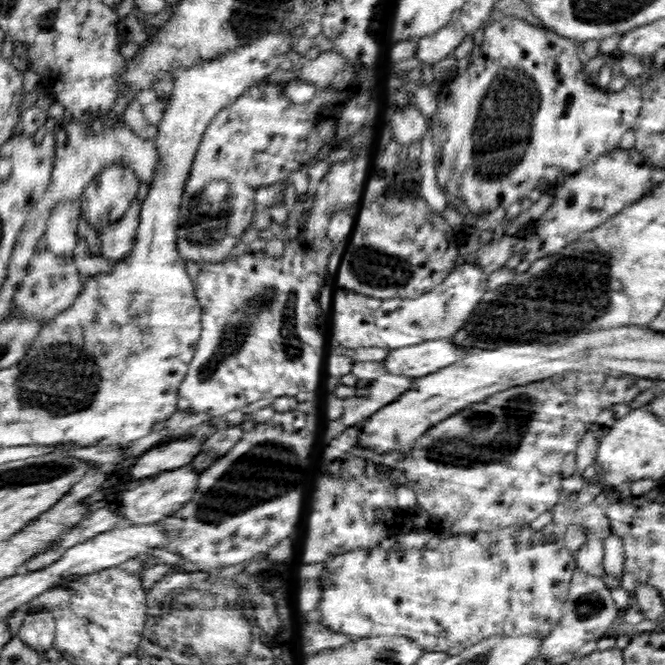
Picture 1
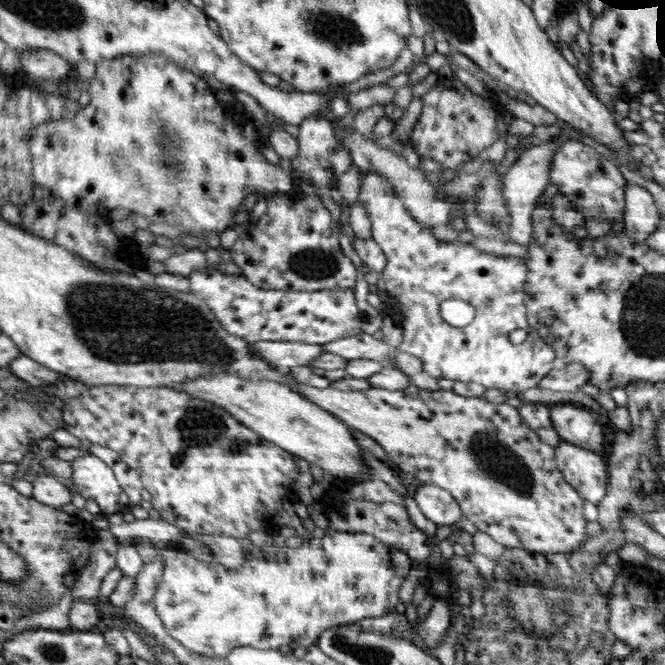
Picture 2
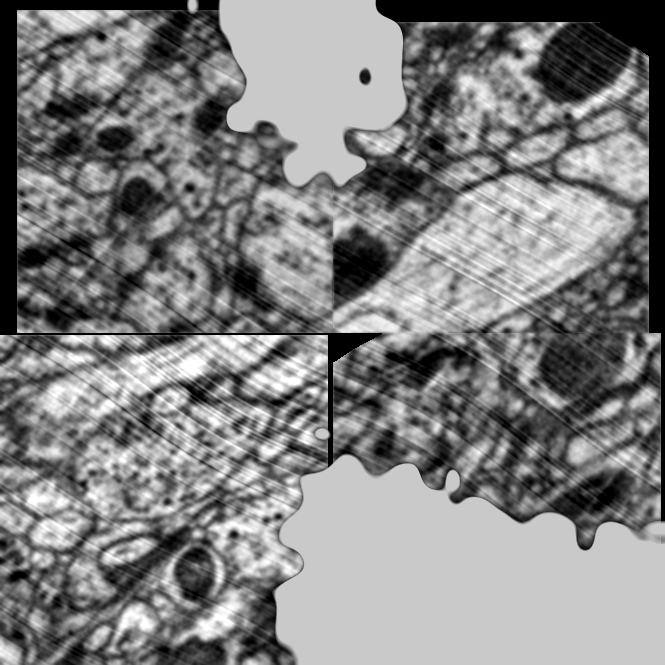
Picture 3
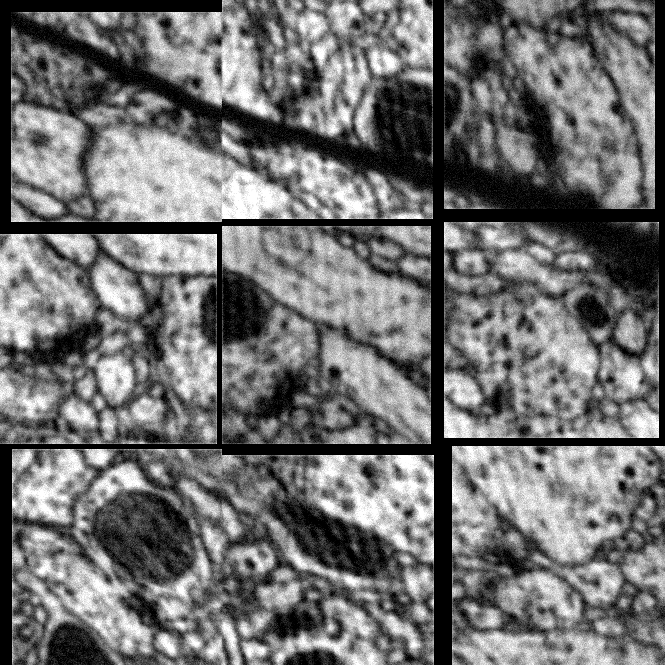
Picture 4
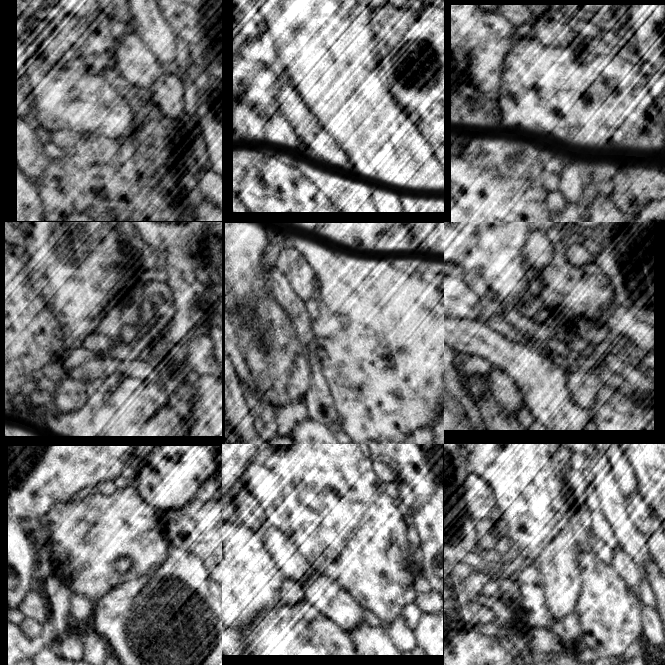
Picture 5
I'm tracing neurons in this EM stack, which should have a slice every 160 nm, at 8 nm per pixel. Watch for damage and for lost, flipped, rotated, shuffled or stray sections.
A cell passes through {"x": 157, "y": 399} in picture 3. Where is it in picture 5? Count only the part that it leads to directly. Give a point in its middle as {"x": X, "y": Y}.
{"x": 293, "y": 265}

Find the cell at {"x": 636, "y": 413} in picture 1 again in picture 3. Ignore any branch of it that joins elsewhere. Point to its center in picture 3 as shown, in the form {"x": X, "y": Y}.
{"x": 379, "y": 140}

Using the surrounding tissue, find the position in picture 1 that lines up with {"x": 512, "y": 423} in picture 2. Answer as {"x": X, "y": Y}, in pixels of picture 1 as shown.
{"x": 228, "y": 451}

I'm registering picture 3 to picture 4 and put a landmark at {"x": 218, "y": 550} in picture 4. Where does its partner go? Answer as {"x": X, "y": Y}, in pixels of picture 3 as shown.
{"x": 529, "y": 420}

